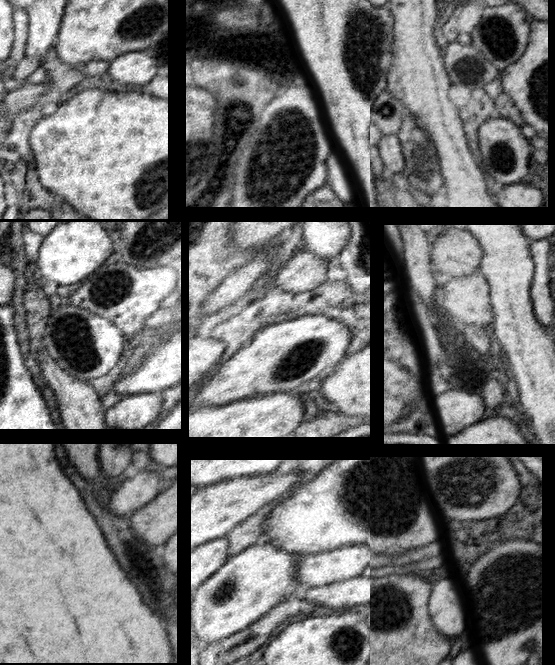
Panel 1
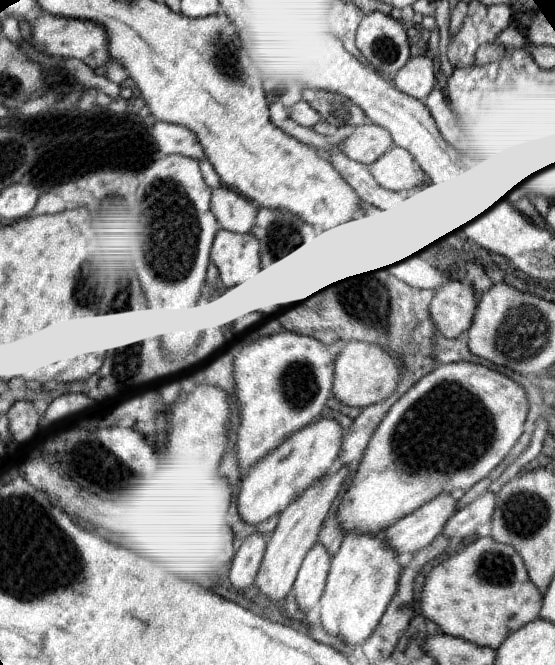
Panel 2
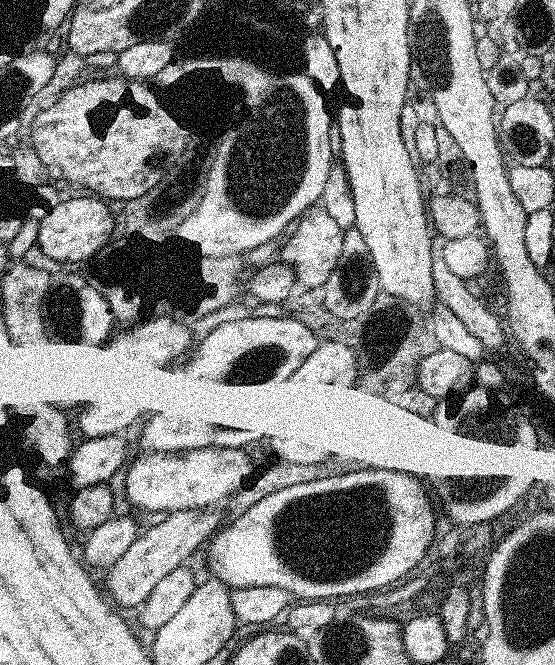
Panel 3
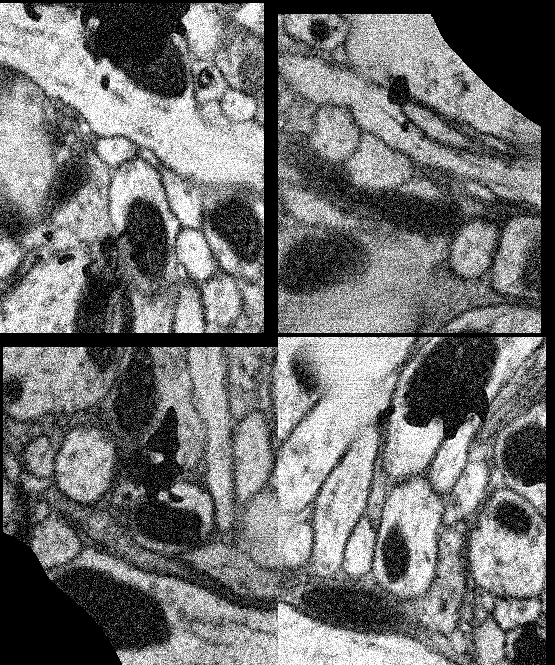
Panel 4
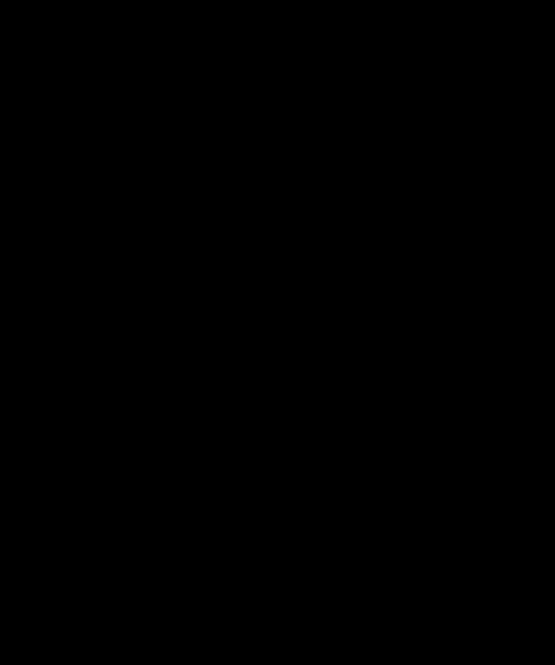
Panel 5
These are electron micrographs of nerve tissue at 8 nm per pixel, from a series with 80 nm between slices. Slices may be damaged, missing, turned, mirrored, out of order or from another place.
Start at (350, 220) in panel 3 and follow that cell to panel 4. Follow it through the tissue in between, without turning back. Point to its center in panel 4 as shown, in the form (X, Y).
(186, 198)

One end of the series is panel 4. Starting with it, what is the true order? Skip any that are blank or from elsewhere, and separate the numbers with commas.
4, 1, 2, 3

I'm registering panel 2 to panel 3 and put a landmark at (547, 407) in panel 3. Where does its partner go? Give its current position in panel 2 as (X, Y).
(548, 287)

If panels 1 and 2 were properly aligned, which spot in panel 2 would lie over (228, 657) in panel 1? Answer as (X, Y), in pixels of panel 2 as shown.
(396, 632)

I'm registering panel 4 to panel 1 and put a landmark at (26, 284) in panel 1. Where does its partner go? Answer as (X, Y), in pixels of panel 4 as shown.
(75, 520)

